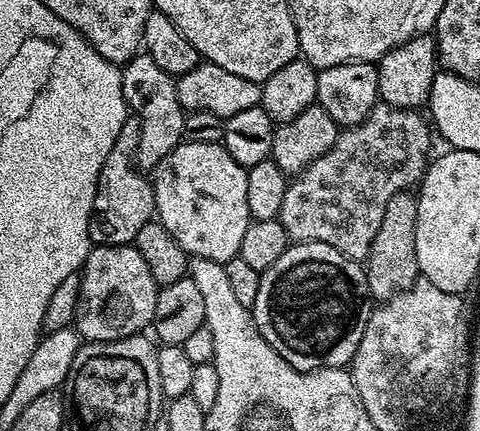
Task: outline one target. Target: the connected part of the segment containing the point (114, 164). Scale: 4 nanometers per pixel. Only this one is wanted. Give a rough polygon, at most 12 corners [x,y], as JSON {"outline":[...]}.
{"outline":[[127,117],[100,172],[90,236],[133,243],[155,217],[137,159],[140,120]]}

